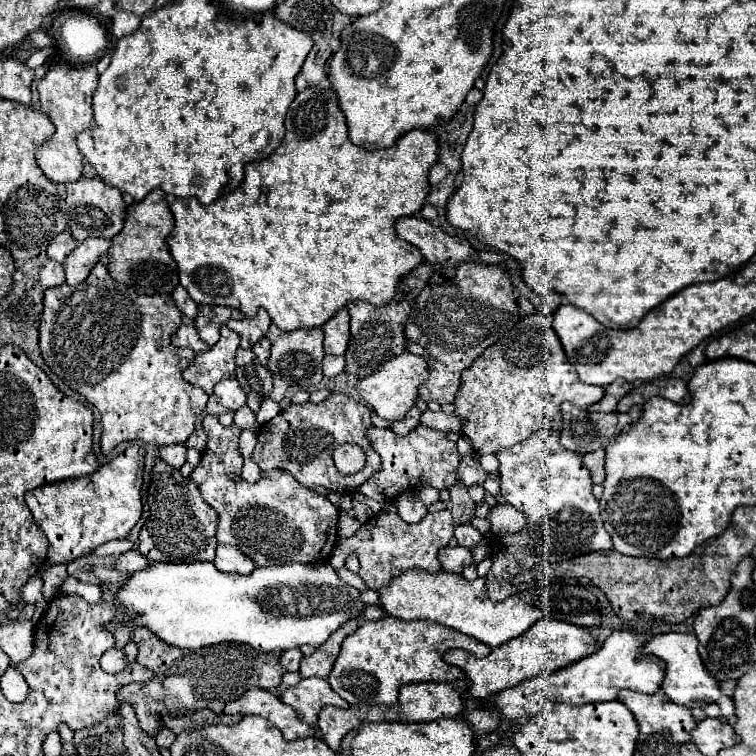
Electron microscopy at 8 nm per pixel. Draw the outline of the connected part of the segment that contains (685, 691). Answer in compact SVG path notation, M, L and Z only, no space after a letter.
M662 633L662 635L654 635L648 639L648 643L644 643L642 653L646 657L656 657L660 661L666 663L664 669L664 681L660 685L660 689L678 705L686 705L690 709L694 707L706 707L708 703L718 703L722 709L722 715L726 719L730 719L734 715L734 703L730 697L726 697L716 679L704 669L704 663L698 655L698 639L694 633Z

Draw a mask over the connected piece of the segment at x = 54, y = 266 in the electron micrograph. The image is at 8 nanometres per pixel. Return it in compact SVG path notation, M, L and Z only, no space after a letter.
M52 259L46 261L46 265L40 269L40 283L42 283L44 289L62 285L62 283L64 283L64 269L62 269L62 263L52 261Z

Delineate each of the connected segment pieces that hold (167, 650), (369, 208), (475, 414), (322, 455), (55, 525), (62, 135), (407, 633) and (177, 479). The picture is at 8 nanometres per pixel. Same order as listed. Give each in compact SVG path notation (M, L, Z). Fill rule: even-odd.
M134 629L130 641L138 645L140 665L154 671L154 679L148 683L130 683L122 687L116 697L118 703L128 703L134 707L140 729L150 737L162 727L160 717L166 713L194 713L198 709L212 709L222 715L224 705L242 697L252 687L276 689L282 683L286 669L280 665L280 653L258 653L248 645L222 643L214 647L202 647L198 651L170 647L158 641L148 629Z
M306 87L304 91L300 91L296 95L296 99L292 101L290 109L288 109L288 117L286 117L286 135L282 139L282 143L278 145L278 149L262 159L262 161L252 161L246 165L246 175L244 181L240 183L240 187L236 191L232 191L230 195L224 195L220 199L216 199L212 205L204 207L200 205L194 197L188 199L174 199L170 205L170 211L174 215L174 229L172 233L166 237L168 249L172 253L172 257L178 263L178 277L180 277L180 285L188 291L190 299L196 301L198 305L208 303L208 305L226 305L226 307L234 307L240 309L244 315L252 317L258 307L264 307L268 311L268 315L272 317L272 323L282 329L282 331L294 331L294 329L302 329L302 327L320 327L324 325L338 309L346 307L350 301L356 299L364 299L370 301L372 305L386 305L396 289L398 289L398 281L412 271L414 267L418 267L422 263L422 253L406 243L404 239L400 239L394 231L394 221L398 217L406 217L412 215L416 211L420 211L426 195L428 195L428 171L430 167L438 161L438 137L432 131L426 129L412 129L410 133L402 135L392 147L388 149L378 149L378 151L366 151L364 147L354 145L348 139L348 125L346 125L346 117L338 105L338 95L334 93L334 89L322 89L322 87Z
M530 313L462 371L454 415L464 419L460 433L472 441L474 451L486 455L518 445L540 429L560 432L563 423L560 405L564 401L576 407L590 407L602 397L604 387L586 385L574 373L554 333L552 317Z
M330 393L322 403L302 403L290 405L282 413L278 413L270 423L260 425L258 429L258 443L254 447L252 459L262 469L282 469L294 475L294 479L304 487L326 487L338 493L352 493L370 479L380 469L380 457L372 449L370 441L366 439L366 429L372 425L370 409L344 393ZM354 443L366 451L366 467L354 475L342 475L334 467L332 451L338 445Z
M130 445L124 453L114 457L110 463L102 465L96 473L78 479L66 479L58 483L50 483L26 493L26 505L32 511L36 525L48 537L48 563L70 563L82 555L92 553L98 545L104 545L112 539L126 539L130 529L138 523L142 515L142 501L140 501L140 487L142 487L142 473L144 473L144 449L138 445Z
M54 65L40 81L40 109L50 117L56 133L36 149L36 163L52 183L78 181L82 175L82 155L76 147L76 135L92 125L92 93L98 85L94 65Z
M382 617L378 621L364 621L356 633L348 635L342 643L342 651L334 661L334 669L328 677L332 689L350 705L394 705L402 685L410 683L450 683L465 678L458 667L442 661L448 649L462 647L470 653L490 653L492 649L468 637L456 629L444 627L434 621L404 621L394 617Z
M156 459L148 485L148 519L140 529L138 551L150 563L190 563L214 561L216 553L216 511L202 499L192 477L182 477L178 469Z

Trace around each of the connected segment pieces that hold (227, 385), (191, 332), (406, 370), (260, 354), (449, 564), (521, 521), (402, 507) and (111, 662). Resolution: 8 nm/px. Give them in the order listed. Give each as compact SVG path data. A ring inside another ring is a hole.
M234 377L222 379L214 387L214 395L218 397L218 403L224 405L230 411L238 411L240 407L246 405L246 393L240 389L240 385L238 385L238 381Z
M180 325L180 329L170 337L170 341L172 341L172 345L176 345L176 347L190 347L194 353L210 349L210 347L198 337L194 325Z
M402 353L388 363L384 363L380 369L376 369L372 375L358 379L356 381L356 391L358 395L374 409L374 413L386 421L398 421L406 415L410 407L414 407L414 399L418 395L418 385L422 385L428 377L426 369L426 359L412 355L412 353Z
M268 337L260 339L260 341L252 347L252 351L256 353L258 361L260 361L262 365L266 365L266 363L268 363L268 357L270 357L270 341L268 341Z
M444 547L442 551L438 551L438 559L440 559L440 565L444 571L450 571L450 573L462 573L464 567L472 565L474 559L472 559L472 551L466 549L466 547Z
M502 503L490 509L488 519L492 523L492 533L496 535L506 535L506 533L516 533L526 525L526 517L514 509L510 503Z
M404 491L396 497L396 507L398 507L398 515L402 521L406 523L418 523L422 521L422 517L428 513L428 509L418 501L418 497L412 491Z
M108 649L102 659L100 659L100 665L104 671L108 673L114 673L114 671L122 671L126 667L126 661L124 661L124 651L122 649Z

